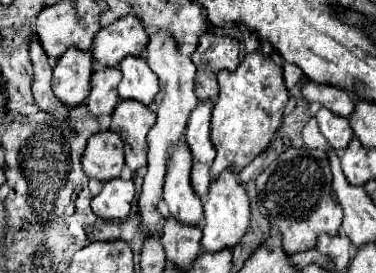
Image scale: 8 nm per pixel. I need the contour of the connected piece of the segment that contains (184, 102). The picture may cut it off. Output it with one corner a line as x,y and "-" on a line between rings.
158,30
156,34
150,36
148,64
152,68
152,72
158,76
160,90
154,98
156,124
148,132
148,148
150,148
148,150
148,170
146,170
144,186
142,186
142,192
138,198
138,214
140,214
140,230
146,232
148,236
154,236
158,232
160,220
162,220
162,214
158,212
158,200
162,198
164,176
166,176
166,168
168,168
168,160
170,160
170,148
180,144
180,140
184,138
188,116
198,106
198,98
194,96
194,74
196,74
194,64
188,56
178,54
176,42
168,32

